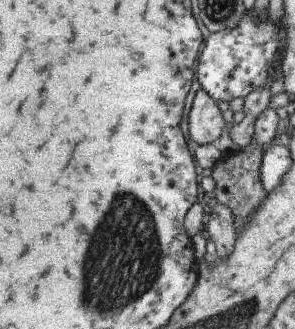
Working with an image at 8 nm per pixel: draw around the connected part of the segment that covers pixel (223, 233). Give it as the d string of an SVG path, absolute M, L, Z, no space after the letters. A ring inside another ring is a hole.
M218 203L212 208L207 230L211 236L211 248L215 244L217 248L217 256L221 260L227 260L229 254L233 252L233 244L235 244L235 225L234 214L227 204Z

